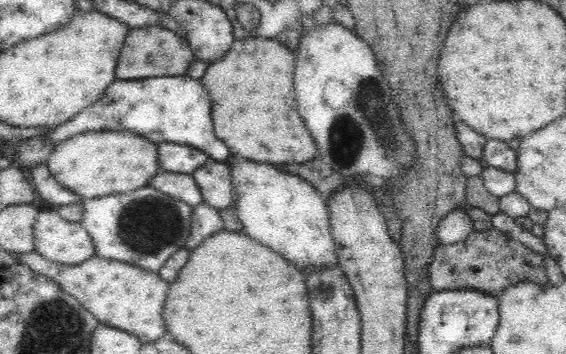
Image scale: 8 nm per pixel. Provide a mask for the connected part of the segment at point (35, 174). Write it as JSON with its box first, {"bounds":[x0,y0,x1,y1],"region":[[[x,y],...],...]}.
{"bounds":[27,164,84,207],"region":[[[40,164],[32,168],[27,176],[44,202],[58,207],[62,207],[62,205],[84,205],[84,199],[79,198],[76,193],[64,188],[62,184],[54,180],[47,164]]]}

